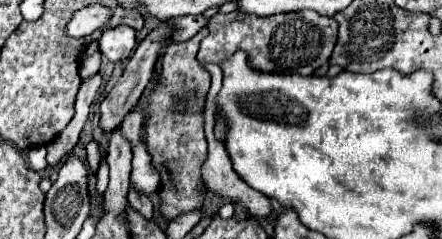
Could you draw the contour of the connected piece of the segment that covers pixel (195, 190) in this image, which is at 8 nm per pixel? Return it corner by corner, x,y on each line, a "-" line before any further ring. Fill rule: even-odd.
200,29
192,39
184,43
172,43
168,41
164,57
162,57
162,71
156,79
154,87
148,93
146,101
146,123
144,123
144,143
152,157
154,167
160,173
160,217
170,221
180,213
194,211
198,207
204,209
204,195
200,189
204,183
200,181
200,167
206,159
206,137
204,137
204,117
202,117
202,105
204,97
210,89
210,73
200,67
196,61
196,53
200,47
200,41
206,37
206,29
-
178,95
184,105
184,115
174,113
172,97

